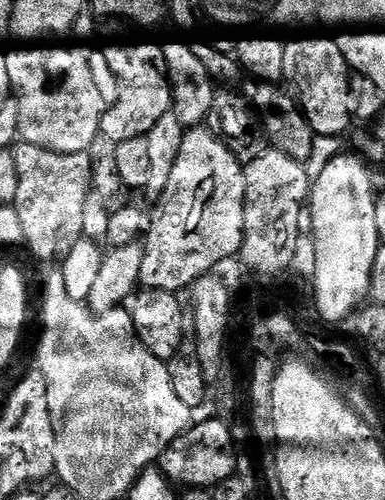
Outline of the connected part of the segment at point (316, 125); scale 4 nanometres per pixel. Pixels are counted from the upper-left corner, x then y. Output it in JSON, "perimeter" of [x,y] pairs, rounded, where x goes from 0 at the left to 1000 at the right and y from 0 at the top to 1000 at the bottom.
{"perimeter":[[[857,72],[852,74],[787,74],[779,82],[751,82],[740,88],[740,150],[735,162],[751,172],[766,204],[797,232],[797,242],[813,262],[831,276],[881,274],[917,244],[917,178],[912,186],[912,154],[917,140],[904,130],[886,94]]]}

